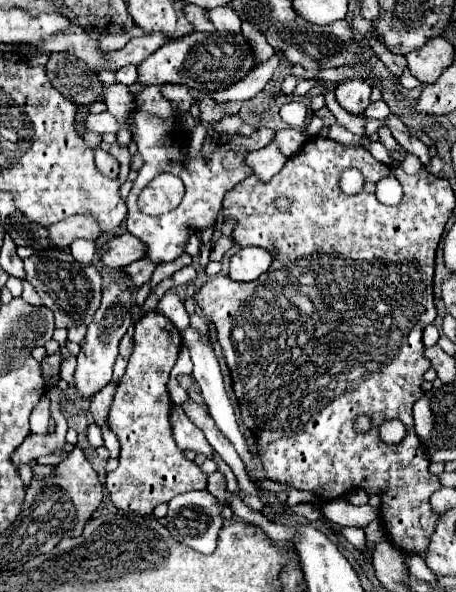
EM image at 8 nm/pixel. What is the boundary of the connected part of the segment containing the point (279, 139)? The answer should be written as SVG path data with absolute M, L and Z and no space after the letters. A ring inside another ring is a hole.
M287 128L287 130L275 132L275 144L285 156L295 156L299 152L299 148L303 146L303 142L305 142L305 136L301 130Z

